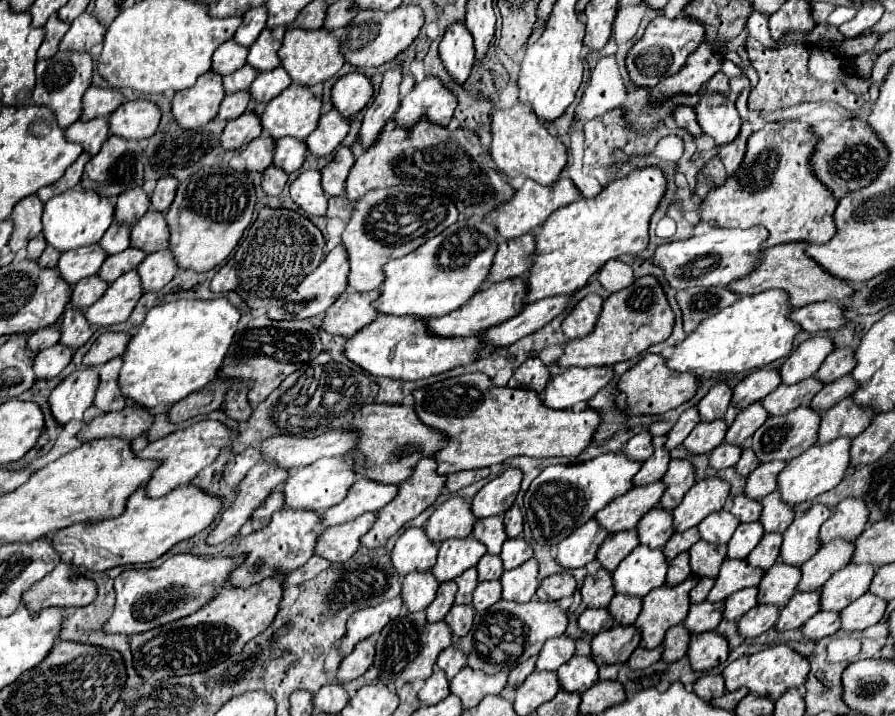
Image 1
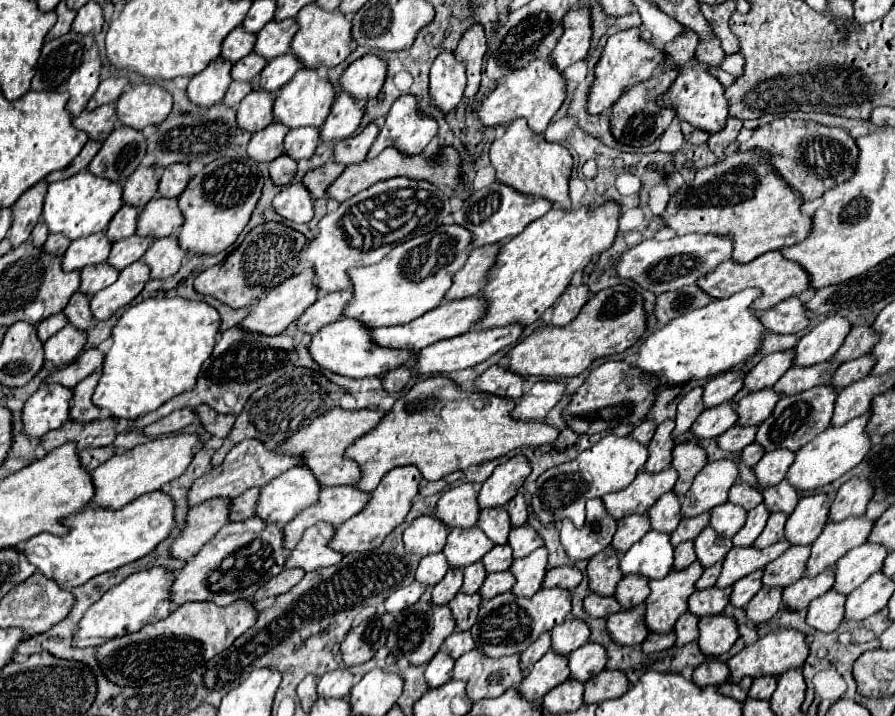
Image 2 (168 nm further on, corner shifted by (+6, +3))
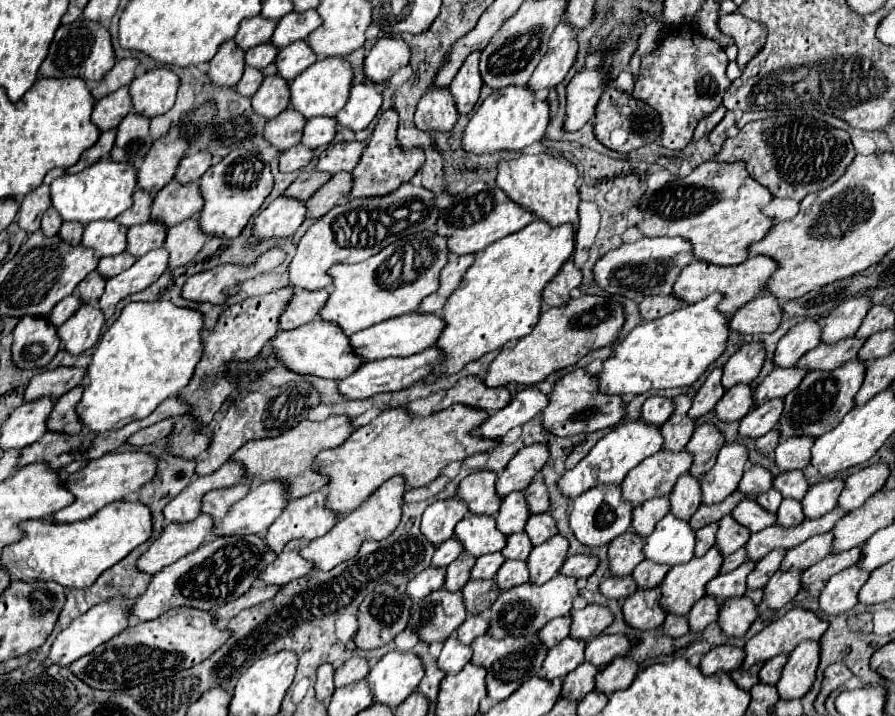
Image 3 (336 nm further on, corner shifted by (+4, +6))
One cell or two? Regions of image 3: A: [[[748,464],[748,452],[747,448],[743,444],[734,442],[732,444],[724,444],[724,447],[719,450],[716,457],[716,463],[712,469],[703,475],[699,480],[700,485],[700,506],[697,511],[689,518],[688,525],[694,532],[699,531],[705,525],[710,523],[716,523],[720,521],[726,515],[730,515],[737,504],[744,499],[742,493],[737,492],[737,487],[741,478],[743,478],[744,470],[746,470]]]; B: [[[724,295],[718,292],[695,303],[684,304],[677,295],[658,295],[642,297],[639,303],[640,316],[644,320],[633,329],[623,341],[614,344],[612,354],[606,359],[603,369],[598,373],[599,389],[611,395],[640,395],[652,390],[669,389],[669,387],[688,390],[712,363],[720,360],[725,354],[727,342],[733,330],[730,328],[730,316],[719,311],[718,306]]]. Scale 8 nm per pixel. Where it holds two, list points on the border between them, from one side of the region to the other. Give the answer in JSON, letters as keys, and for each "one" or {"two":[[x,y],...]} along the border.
{"A":{"two":[[736,490],[715,504],[700,505]]},"B":{"two":[[684,305],[659,318],[644,321]]}}

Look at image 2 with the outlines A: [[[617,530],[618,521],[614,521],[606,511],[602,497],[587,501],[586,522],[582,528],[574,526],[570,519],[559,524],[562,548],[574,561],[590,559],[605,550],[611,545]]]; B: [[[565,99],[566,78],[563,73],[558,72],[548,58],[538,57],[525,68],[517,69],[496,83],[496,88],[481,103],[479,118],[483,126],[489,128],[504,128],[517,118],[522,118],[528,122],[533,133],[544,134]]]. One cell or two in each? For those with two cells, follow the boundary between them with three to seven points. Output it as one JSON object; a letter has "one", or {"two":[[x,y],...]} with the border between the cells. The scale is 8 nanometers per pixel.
{"A":"one","B":"one"}

